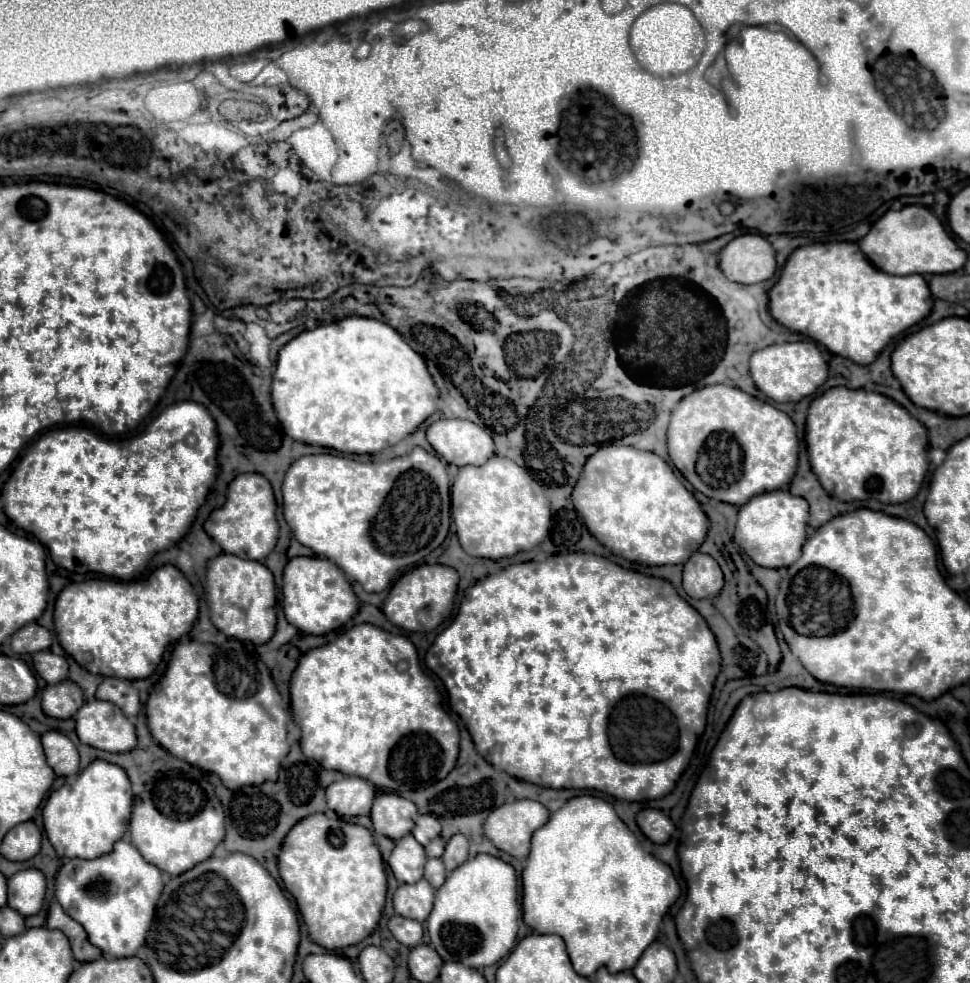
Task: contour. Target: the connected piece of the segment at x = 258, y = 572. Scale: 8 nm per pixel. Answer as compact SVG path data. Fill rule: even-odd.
M221 553L207 565L205 591L211 609L211 621L221 633L239 641L251 641L255 645L263 645L273 637L277 623L277 587L273 573L263 563Z

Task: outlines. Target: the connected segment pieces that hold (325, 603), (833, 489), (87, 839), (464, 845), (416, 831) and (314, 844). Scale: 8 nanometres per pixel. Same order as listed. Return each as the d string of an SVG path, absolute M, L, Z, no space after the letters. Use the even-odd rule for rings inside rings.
M295 557L283 575L283 609L291 625L304 635L327 635L347 623L359 609L359 601L343 571L323 557Z
M835 387L811 403L807 453L823 489L845 503L911 501L929 469L927 429L893 399L865 389Z
M93 761L85 771L69 779L61 789L55 789L43 807L43 823L45 823L45 833L55 847L59 857L83 857L83 859L97 859L101 855L107 855L113 849L113 843L123 837L123 833L129 827L129 817L131 817L131 807L133 807L133 791L127 773L107 761Z
M453 835L451 841L447 843L447 849L443 853L443 863L447 871L453 871L461 863L465 863L469 857L469 841L465 835Z
M419 815L417 817L417 823L413 827L413 837L421 843L421 845L427 845L431 839L439 837L441 833L441 825L439 821L433 817L433 815Z
M323 813L305 817L289 835L285 837L281 855L279 855L279 875L287 891L295 897L303 921L309 929L309 937L325 949L343 949L361 943L371 935L381 919L381 911L387 897L387 875L385 865L379 853L379 847L373 845L373 835L369 829L347 823L341 819L329 819Z

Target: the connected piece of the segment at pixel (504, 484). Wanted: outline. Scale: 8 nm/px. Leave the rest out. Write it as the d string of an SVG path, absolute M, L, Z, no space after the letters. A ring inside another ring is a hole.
M493 457L481 467L459 469L451 489L451 513L461 547L473 557L501 559L537 547L551 527L549 501L543 487L515 461Z

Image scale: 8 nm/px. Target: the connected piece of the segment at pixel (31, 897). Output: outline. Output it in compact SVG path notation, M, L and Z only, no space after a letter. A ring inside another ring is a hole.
M39 869L17 871L9 879L9 907L23 917L39 913L45 899L45 875Z

